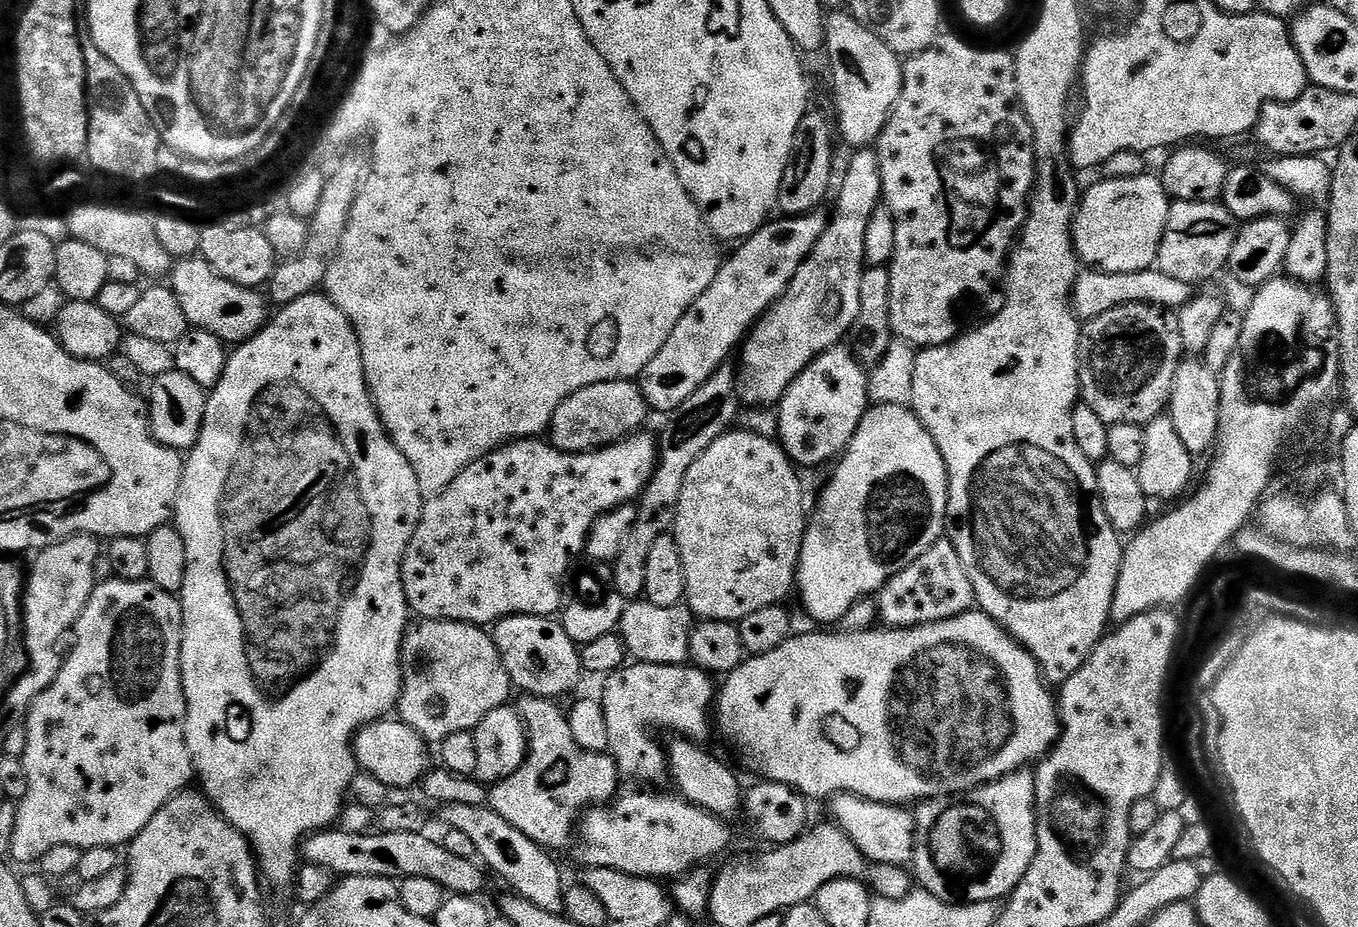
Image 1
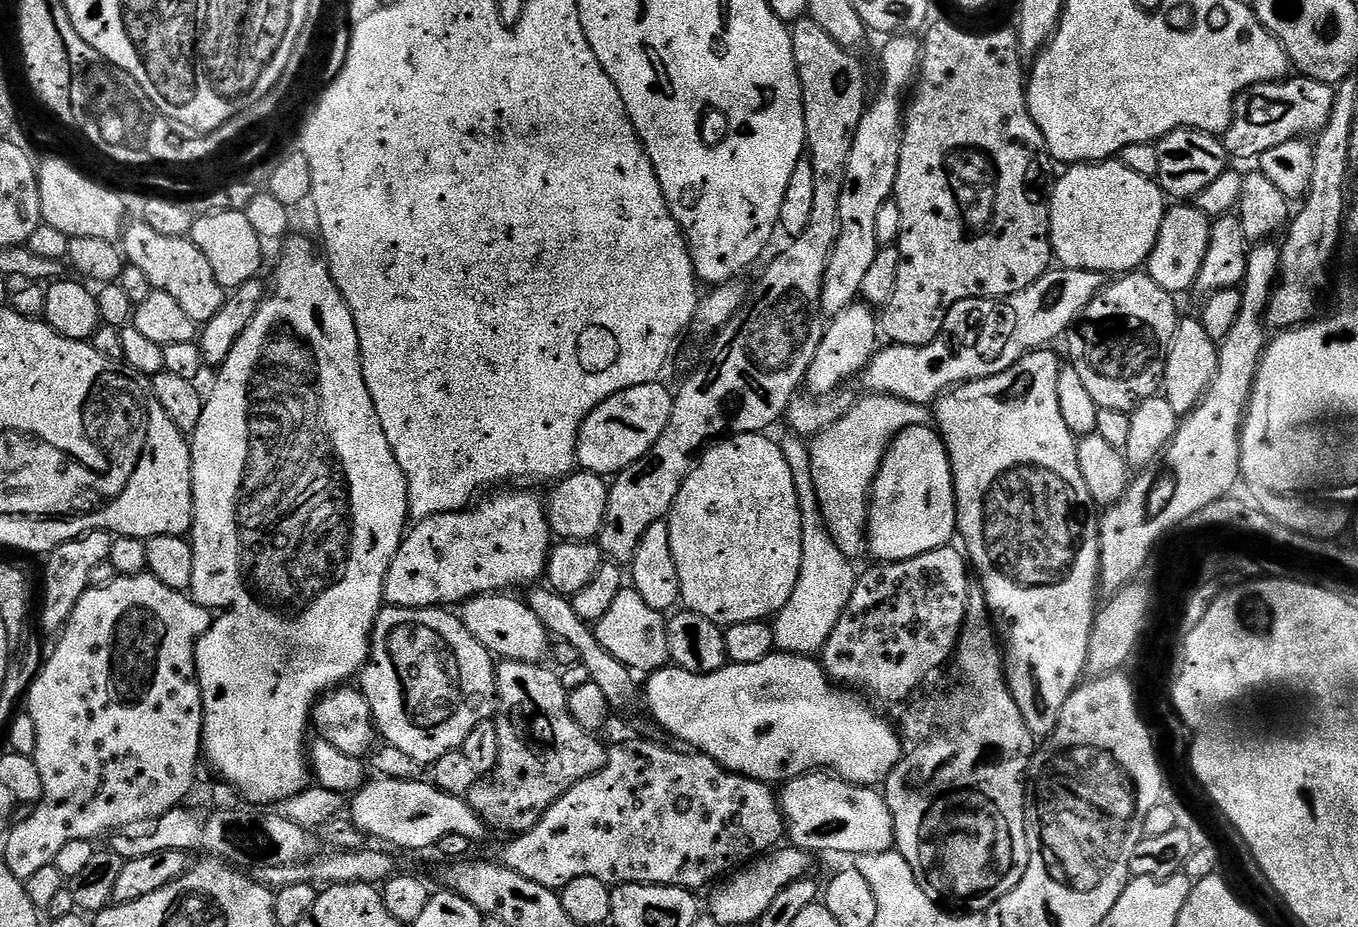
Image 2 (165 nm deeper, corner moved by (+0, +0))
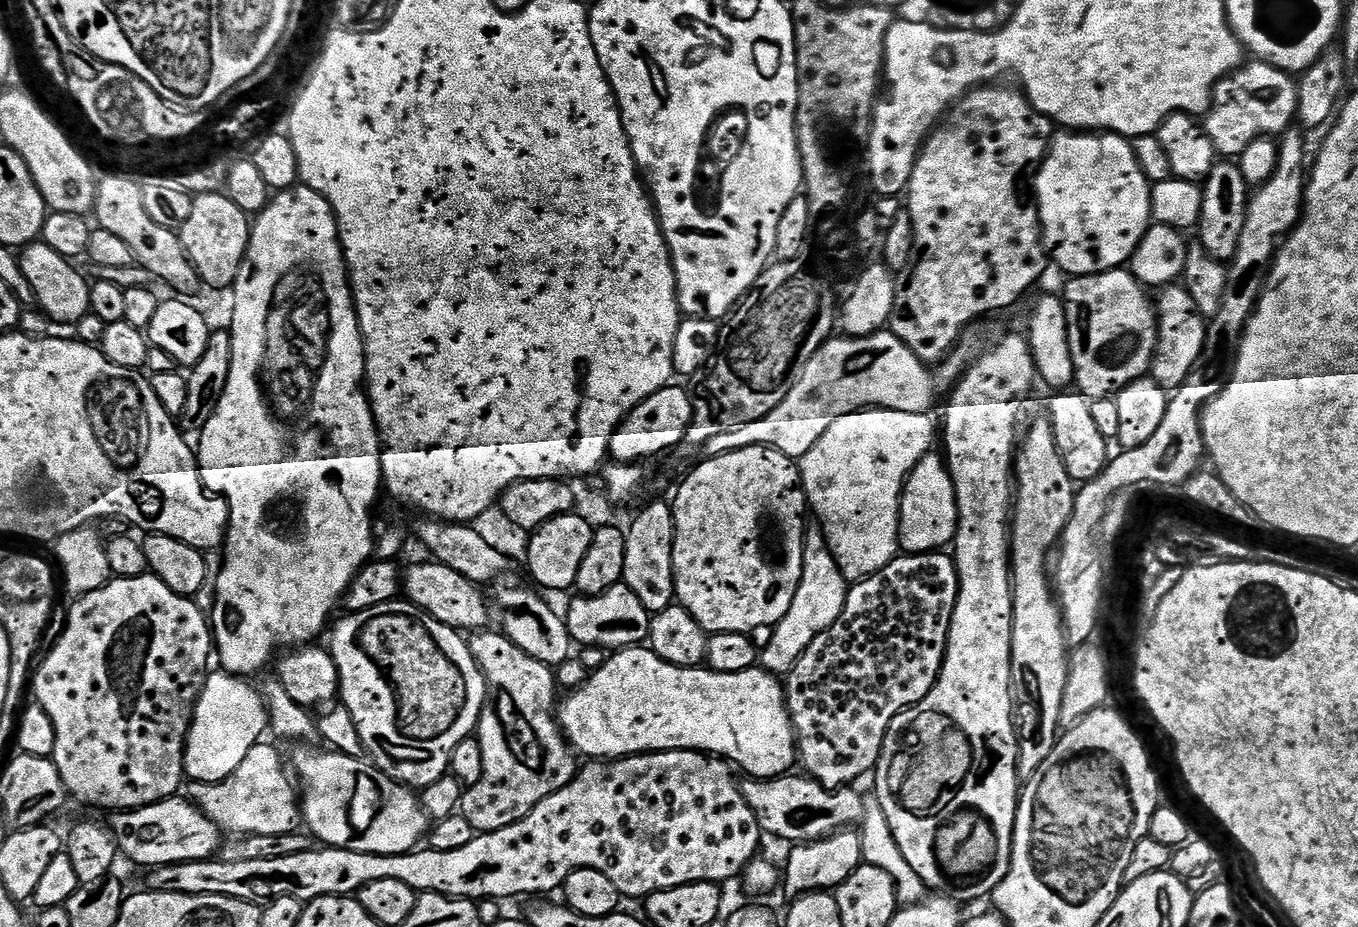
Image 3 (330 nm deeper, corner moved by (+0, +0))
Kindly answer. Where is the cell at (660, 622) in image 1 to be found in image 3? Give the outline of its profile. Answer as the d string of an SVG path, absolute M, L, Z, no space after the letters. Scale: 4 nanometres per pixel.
M622 582L610 586L610 590L606 590L601 596L577 595L575 599L568 604L566 623L568 632L577 645L619 650L635 648L647 641L652 616L646 606L638 602L638 594L634 594L634 590L630 590Z

